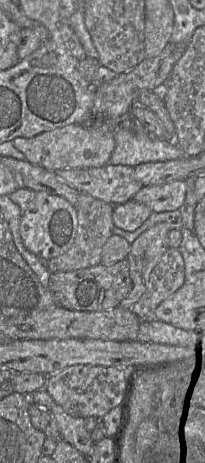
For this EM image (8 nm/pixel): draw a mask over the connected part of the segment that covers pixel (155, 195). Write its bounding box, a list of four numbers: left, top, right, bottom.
[133,181,186,212]

